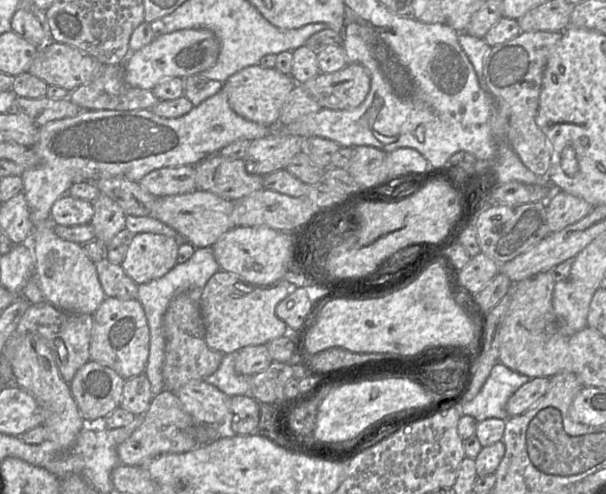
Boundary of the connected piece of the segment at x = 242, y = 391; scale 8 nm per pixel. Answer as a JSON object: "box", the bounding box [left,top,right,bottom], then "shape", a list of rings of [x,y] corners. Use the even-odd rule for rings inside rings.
{"box":[204,352,252,397],"shape":[[[236,352],[224,354],[218,369],[204,378],[204,381],[217,387],[229,397],[248,395],[252,376],[240,375],[235,371]]]}

